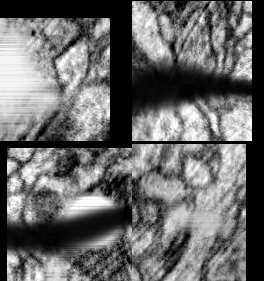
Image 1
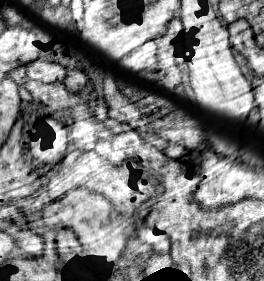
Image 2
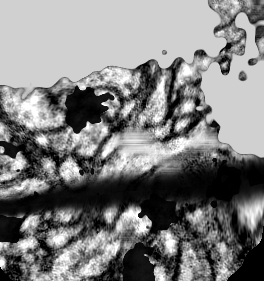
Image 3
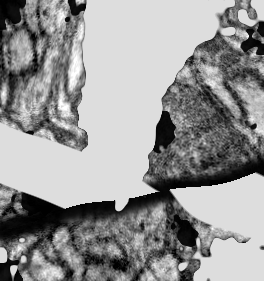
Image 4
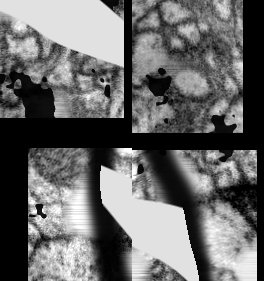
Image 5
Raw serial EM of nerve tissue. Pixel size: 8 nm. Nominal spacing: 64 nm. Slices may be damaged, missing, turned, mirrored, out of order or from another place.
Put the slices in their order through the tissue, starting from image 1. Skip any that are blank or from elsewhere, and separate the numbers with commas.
1, 3, 4, 5, 2

